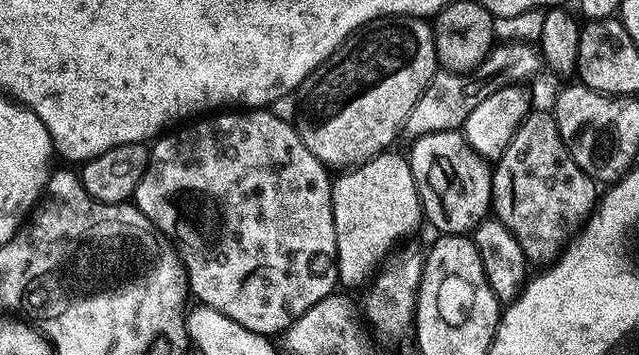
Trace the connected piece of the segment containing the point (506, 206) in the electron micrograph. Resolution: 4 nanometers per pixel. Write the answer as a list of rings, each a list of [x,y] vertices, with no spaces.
[[[533,110],[519,126],[515,138],[511,138],[505,153],[495,161],[491,212],[523,246],[530,265],[545,266],[561,256],[561,243],[594,215],[599,203],[597,187],[598,181],[571,158],[557,129],[557,119],[548,111]]]

